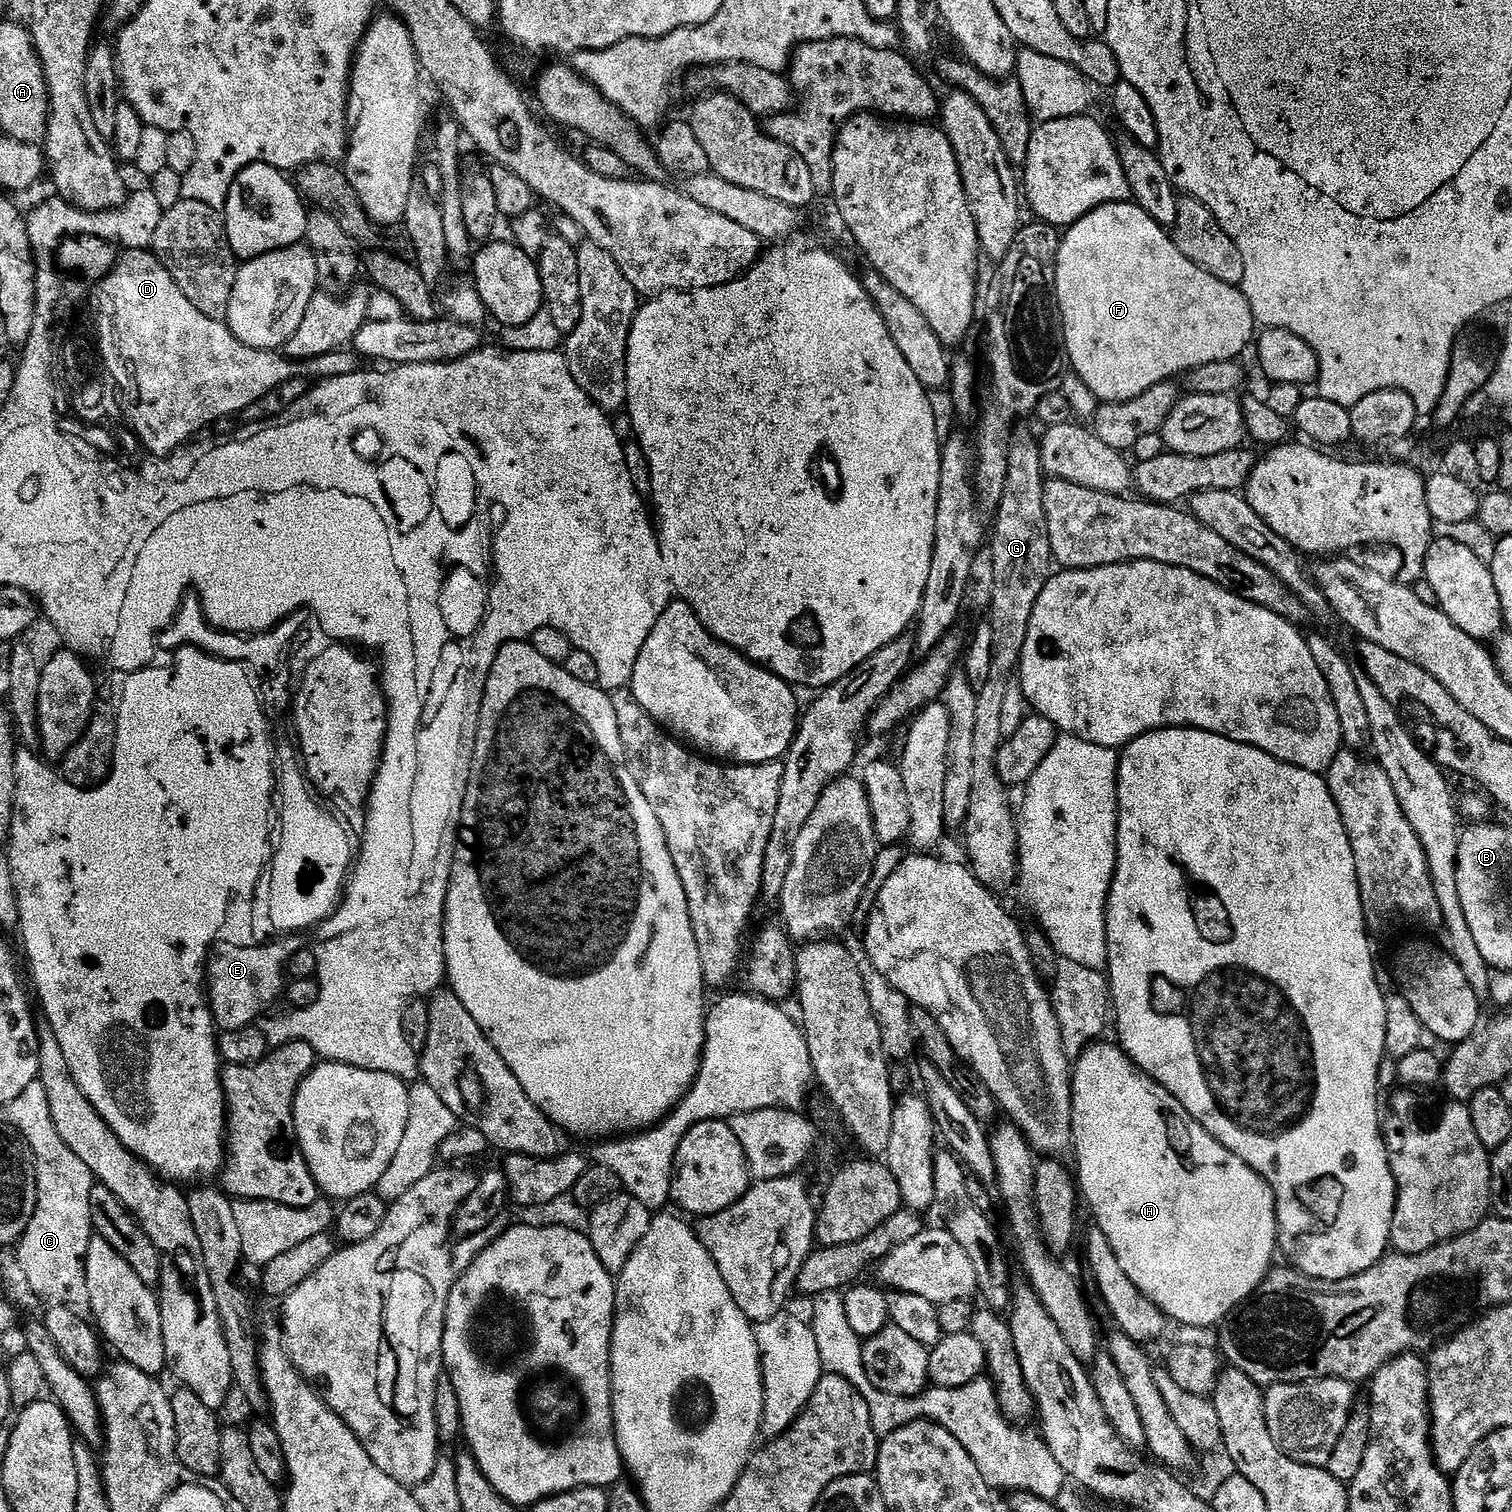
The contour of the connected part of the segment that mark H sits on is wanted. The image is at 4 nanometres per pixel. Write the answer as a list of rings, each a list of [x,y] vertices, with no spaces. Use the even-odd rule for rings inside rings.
[[[1093,1042],[1078,1060],[1075,1061],[1074,1071],[1072,1073],[1072,1148],[1076,1152],[1076,1168],[1074,1164],[1074,1176],[1078,1181],[1078,1192],[1088,1203],[1088,1208],[1092,1211],[1095,1227],[1102,1230],[1102,1234],[1106,1234],[1106,1242],[1110,1242],[1114,1255],[1118,1257],[1118,1262],[1122,1265],[1122,1270],[1126,1274],[1126,1278],[1130,1278],[1130,1282],[1134,1282],[1134,1286],[1138,1286],[1138,1290],[1142,1290],[1142,1294],[1146,1294],[1146,1298],[1154,1301],[1164,1312],[1165,1317],[1169,1321],[1177,1320],[1180,1324],[1185,1324],[1188,1328],[1212,1328],[1224,1323],[1228,1319],[1228,1315],[1239,1308],[1244,1301],[1249,1300],[1258,1290],[1258,1286],[1268,1277],[1269,1272],[1274,1267],[1272,1259],[1278,1256],[1278,1229],[1276,1226],[1276,1195],[1270,1190],[1270,1186],[1261,1178],[1256,1171],[1250,1166],[1246,1166],[1246,1162],[1242,1162],[1242,1158],[1238,1158],[1234,1154],[1230,1154],[1230,1150],[1226,1150],[1226,1146],[1222,1146],[1222,1142],[1218,1142],[1218,1138],[1214,1138],[1207,1130],[1205,1130],[1197,1120],[1186,1110],[1186,1106],[1182,1106],[1182,1102],[1178,1102],[1178,1098],[1174,1098],[1174,1094],[1170,1094],[1170,1090],[1166,1090],[1161,1086],[1153,1076],[1148,1076],[1140,1069],[1131,1058],[1125,1054],[1124,1049],[1115,1043],[1104,1044],[1105,1042]]]

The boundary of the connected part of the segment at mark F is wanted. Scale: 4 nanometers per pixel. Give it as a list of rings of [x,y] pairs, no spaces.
[[[1121,202],[1119,204],[1103,204],[1095,208],[1090,214],[1086,214],[1076,224],[1068,225],[1063,233],[1064,241],[1060,249],[1055,249],[1054,259],[1056,262],[1056,301],[1060,303],[1060,320],[1064,324],[1062,333],[1062,344],[1065,344],[1066,355],[1071,371],[1083,380],[1096,395],[1100,402],[1105,405],[1122,404],[1128,400],[1136,399],[1152,386],[1164,381],[1171,381],[1179,372],[1191,373],[1203,364],[1222,363],[1224,361],[1235,361],[1244,352],[1248,343],[1253,343],[1258,332],[1256,317],[1250,302],[1244,297],[1243,291],[1235,284],[1227,284],[1214,274],[1206,274],[1202,266],[1190,262],[1182,250],[1178,250],[1175,239],[1170,235],[1165,225],[1154,222],[1146,210],[1142,210],[1135,202]]]

